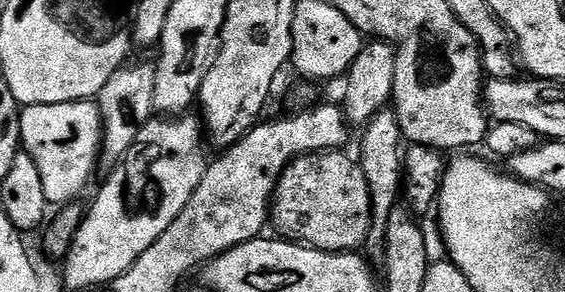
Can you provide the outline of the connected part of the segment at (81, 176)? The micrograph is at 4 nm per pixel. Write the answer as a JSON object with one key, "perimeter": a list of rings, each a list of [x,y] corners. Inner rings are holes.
{"perimeter":[[[97,102],[61,103],[22,107],[20,133],[25,154],[36,161],[40,181],[44,181],[47,204],[70,205],[90,183],[94,166],[100,163],[102,149],[102,118]]]}

